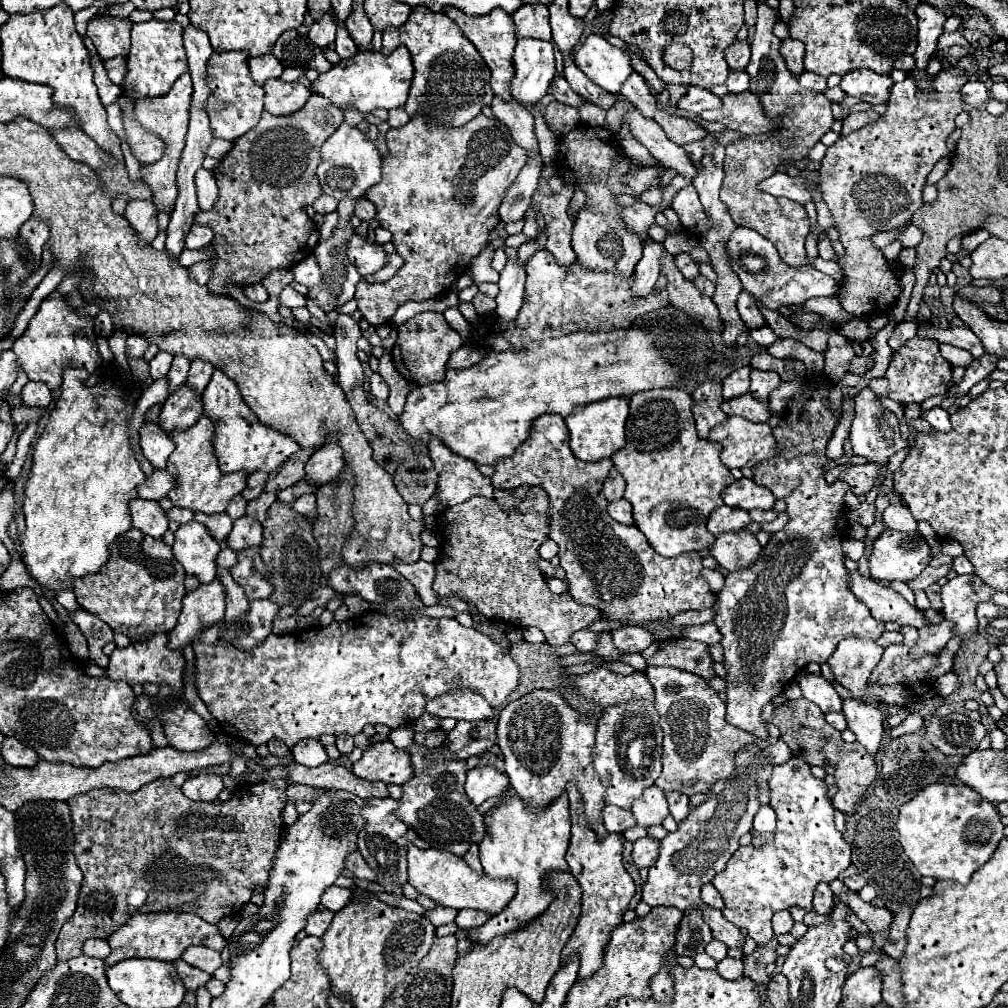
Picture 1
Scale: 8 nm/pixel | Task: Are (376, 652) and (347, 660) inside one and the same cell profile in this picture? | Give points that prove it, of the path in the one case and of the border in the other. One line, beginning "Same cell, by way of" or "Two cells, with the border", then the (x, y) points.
Same cell, by way of (380, 658)

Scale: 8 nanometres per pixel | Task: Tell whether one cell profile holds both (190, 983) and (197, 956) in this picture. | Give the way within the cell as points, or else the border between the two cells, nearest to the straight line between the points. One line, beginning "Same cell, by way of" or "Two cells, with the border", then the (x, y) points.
Two cells, with the border (181, 958), (184, 959), (189, 965), (192, 965), (197, 969), (201, 969), (201, 971), (209, 973), (209, 975), (212, 976)

